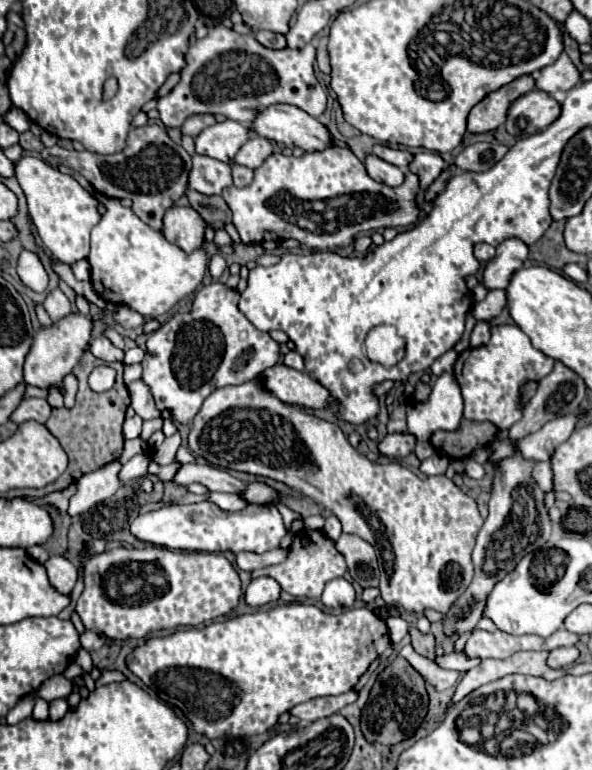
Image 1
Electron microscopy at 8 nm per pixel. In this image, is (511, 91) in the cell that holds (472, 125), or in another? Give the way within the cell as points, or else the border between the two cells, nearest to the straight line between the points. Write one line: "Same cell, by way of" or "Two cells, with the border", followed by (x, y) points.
Same cell, by way of (493, 112)

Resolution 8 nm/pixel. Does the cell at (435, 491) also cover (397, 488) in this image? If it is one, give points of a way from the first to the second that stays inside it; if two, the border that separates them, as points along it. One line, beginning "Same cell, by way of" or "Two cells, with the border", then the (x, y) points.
Same cell, by way of (438, 494), (431, 499), (404, 510)

